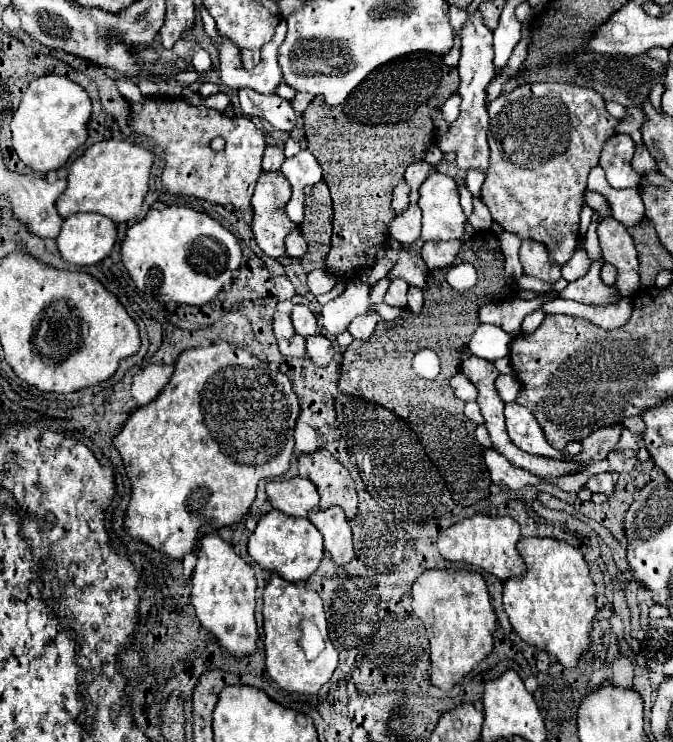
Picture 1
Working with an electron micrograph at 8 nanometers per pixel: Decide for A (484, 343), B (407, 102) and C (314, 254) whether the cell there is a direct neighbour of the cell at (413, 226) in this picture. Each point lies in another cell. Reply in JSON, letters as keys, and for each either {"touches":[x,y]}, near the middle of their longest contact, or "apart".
{"A":"apart","B":{"touches":[388,226]},"C":"apart"}

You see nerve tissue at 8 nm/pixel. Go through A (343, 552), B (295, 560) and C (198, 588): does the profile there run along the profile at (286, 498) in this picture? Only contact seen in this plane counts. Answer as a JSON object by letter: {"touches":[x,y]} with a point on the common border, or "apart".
{"A":{"touches":[311,511]},"B":{"touches":[288,514]},"C":"apart"}

